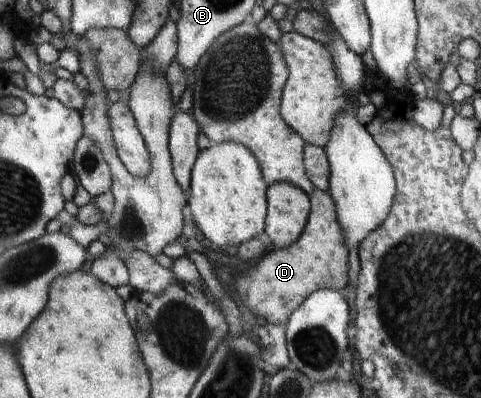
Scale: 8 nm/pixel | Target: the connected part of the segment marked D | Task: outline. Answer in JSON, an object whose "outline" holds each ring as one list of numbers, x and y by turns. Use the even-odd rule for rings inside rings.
{"outline":[[312,191,312,212,302,236,294,244,267,252,260,261,238,276,235,288,244,306,268,323,285,327,291,314,311,293,320,289,340,292,348,282,348,248,343,243,335,202,327,191]]}

